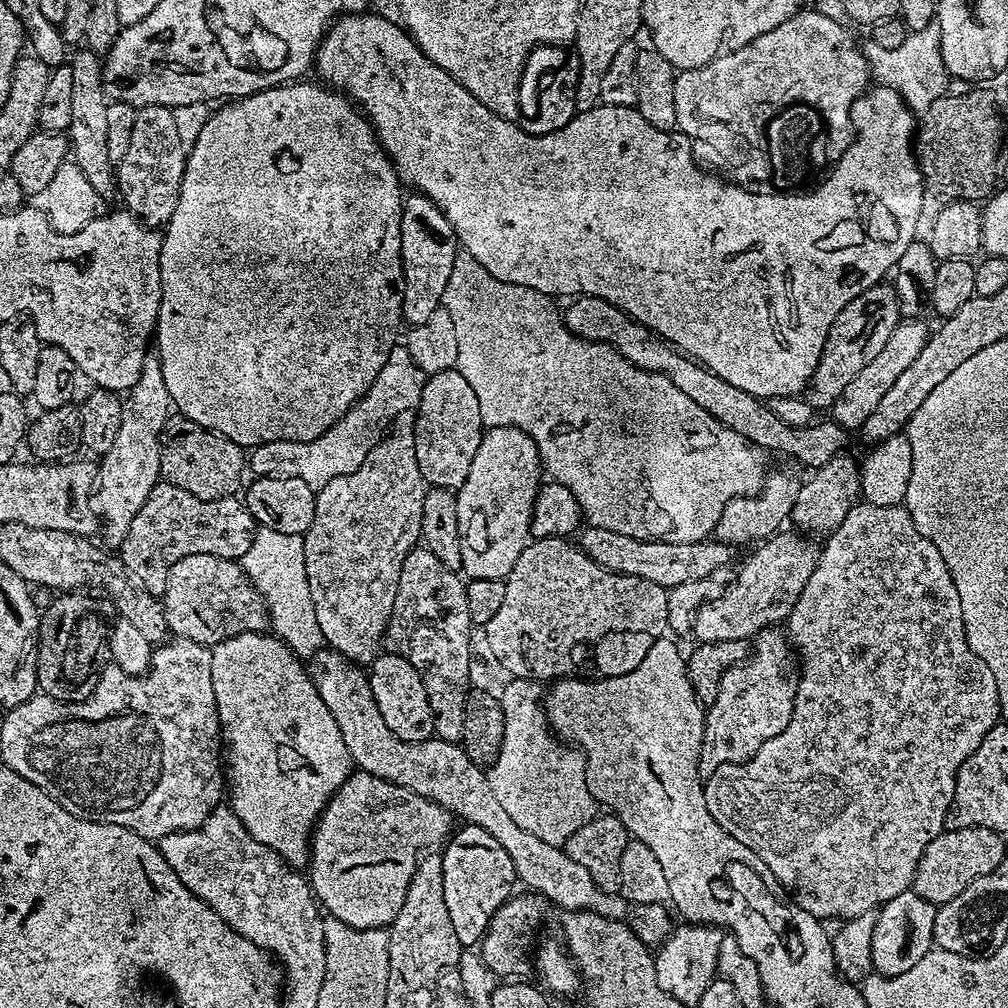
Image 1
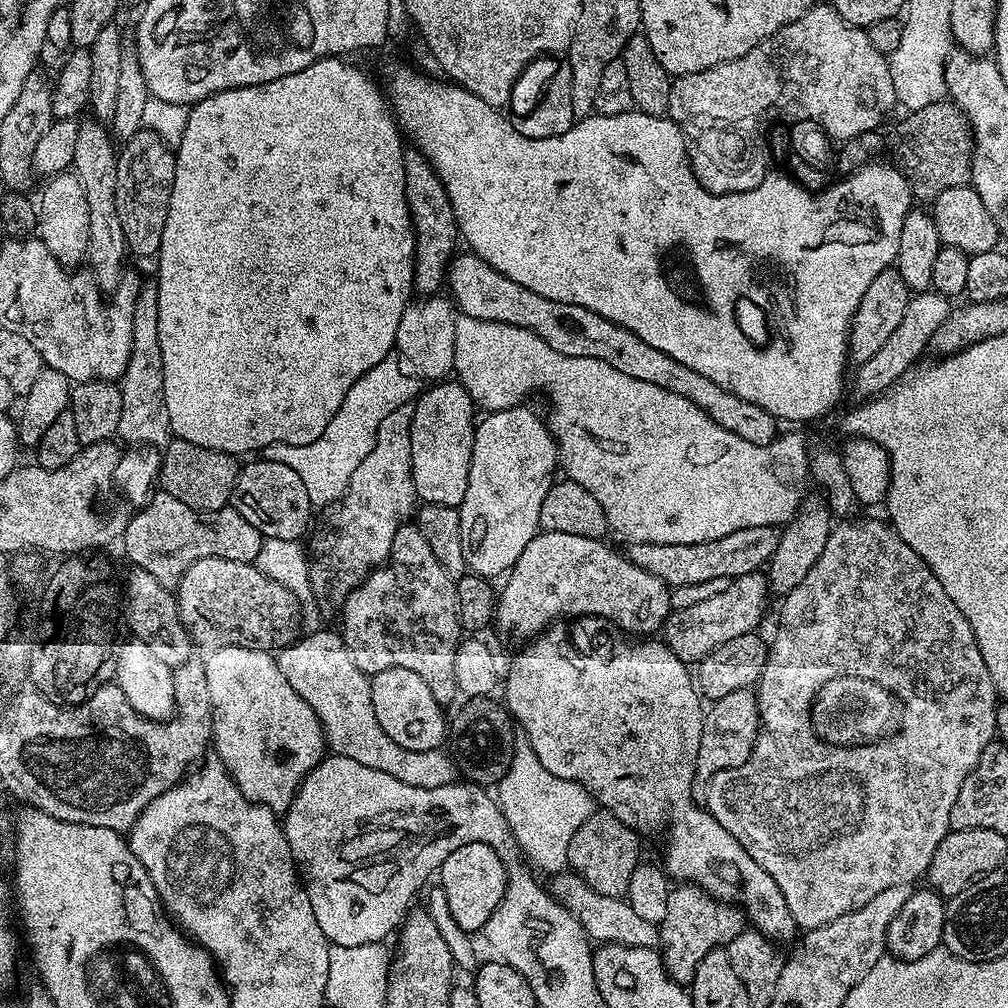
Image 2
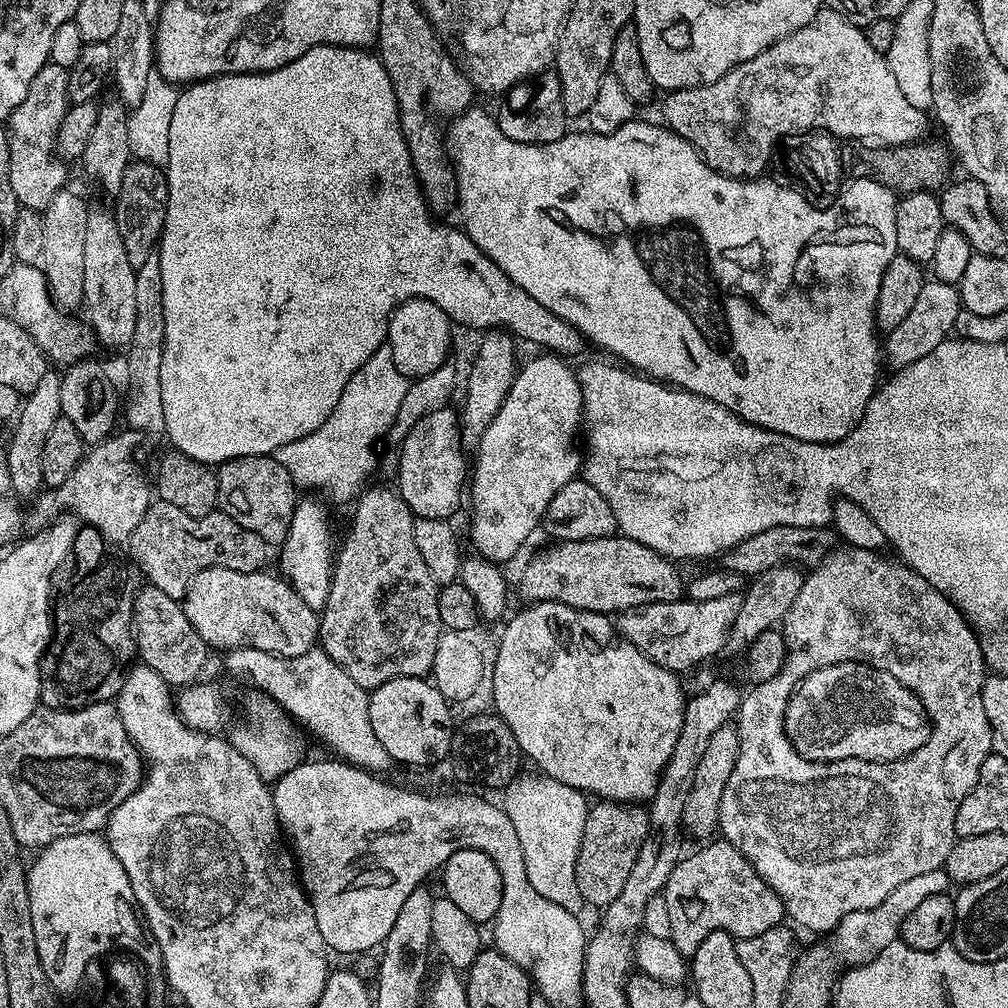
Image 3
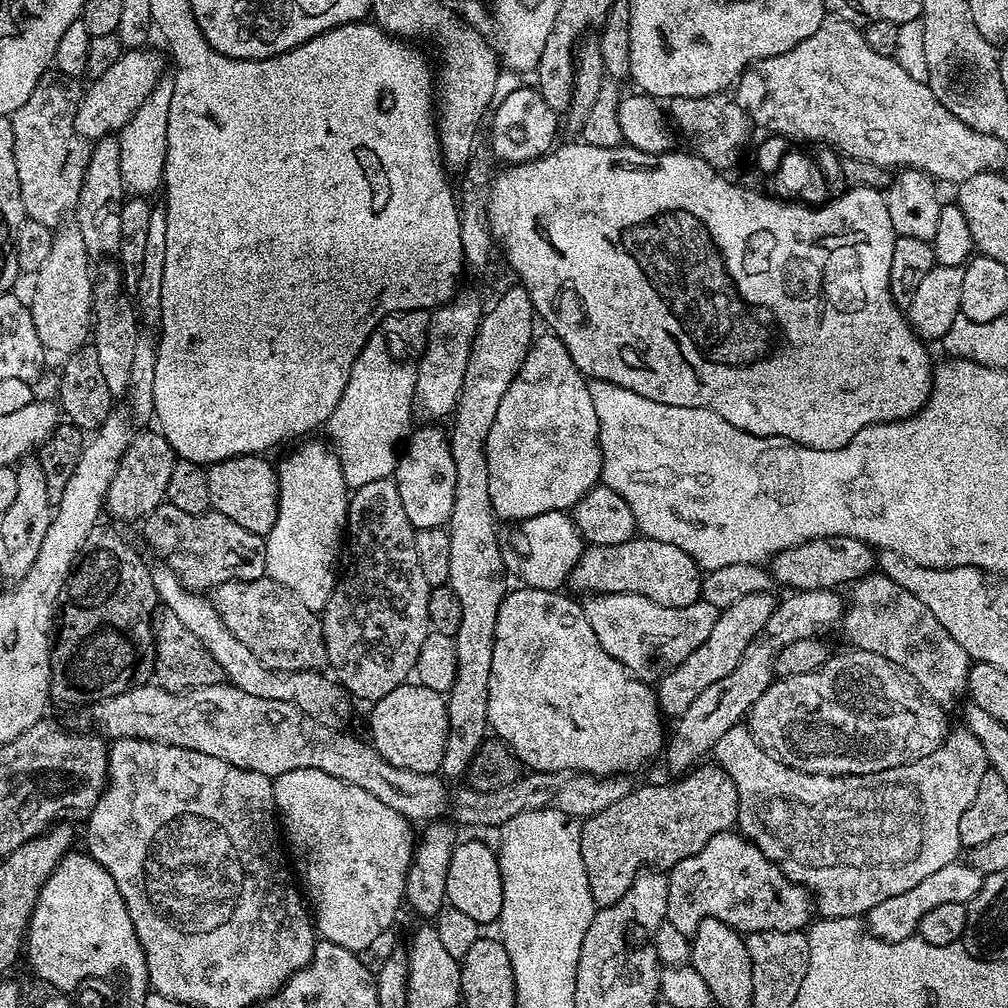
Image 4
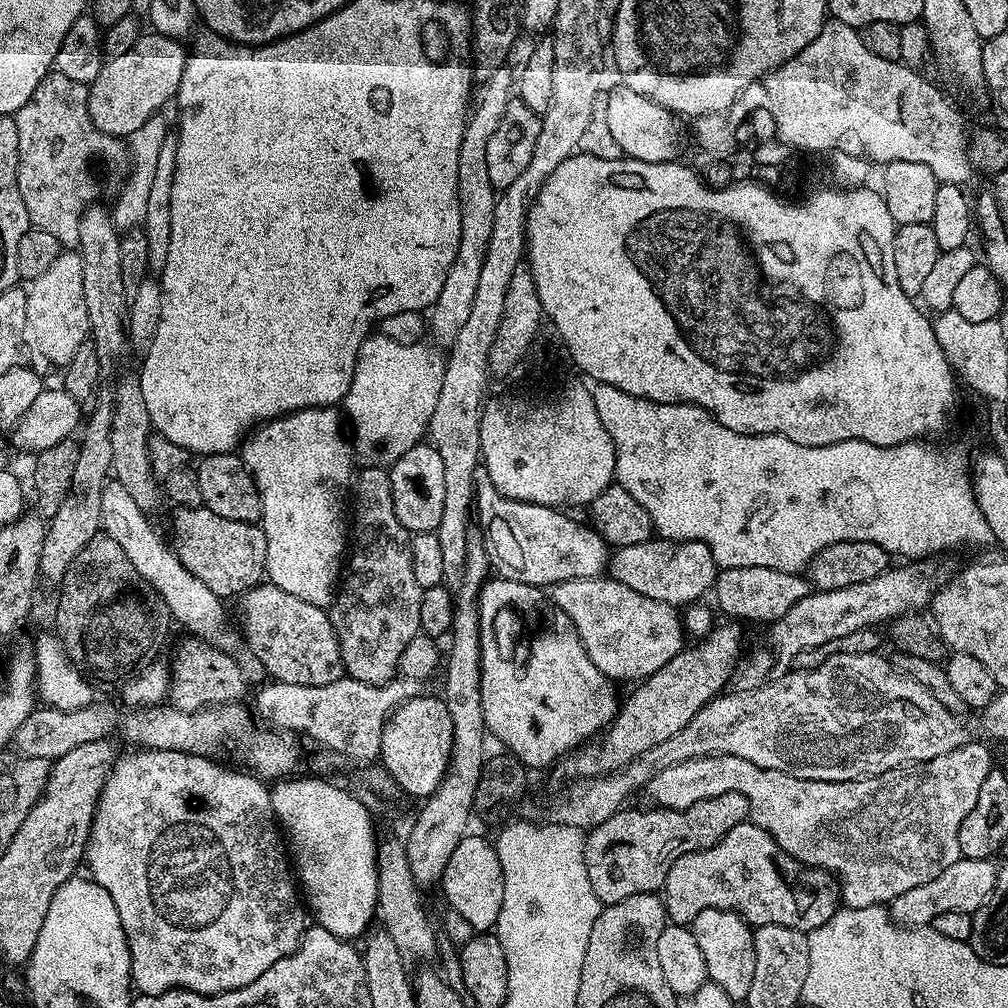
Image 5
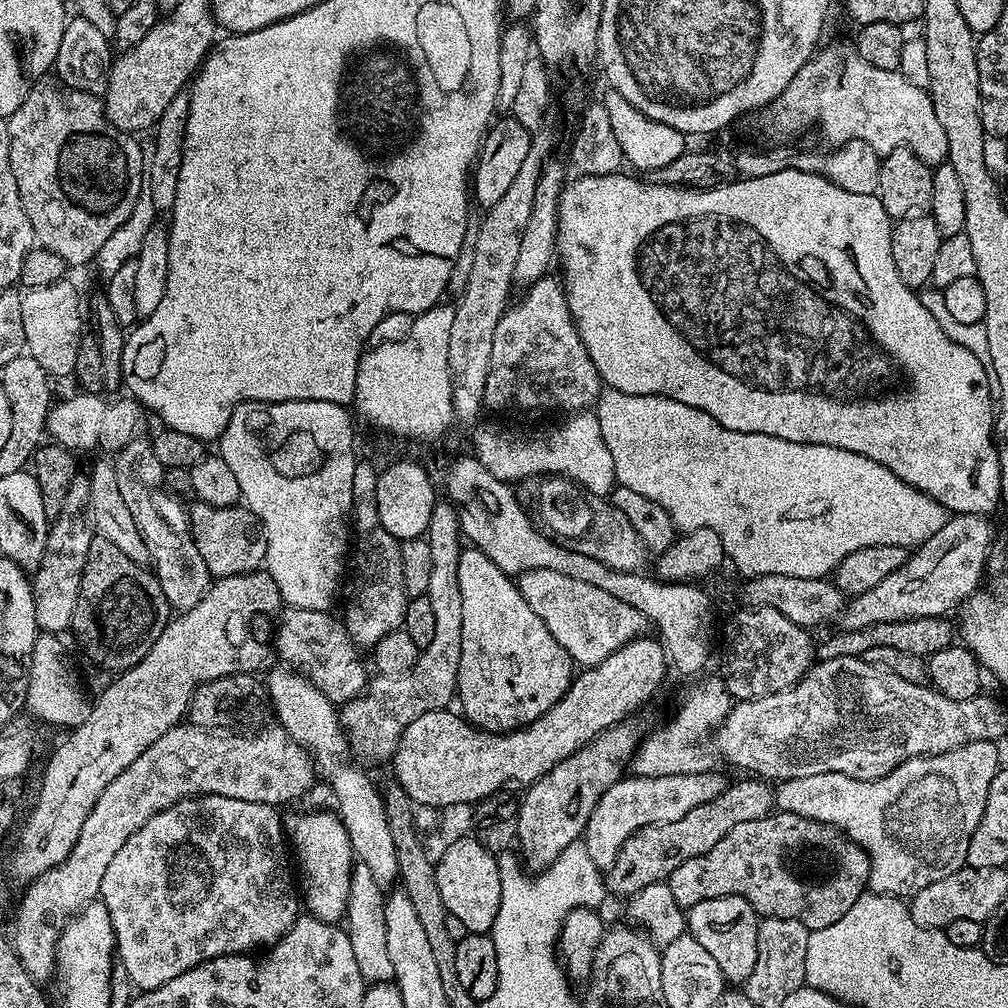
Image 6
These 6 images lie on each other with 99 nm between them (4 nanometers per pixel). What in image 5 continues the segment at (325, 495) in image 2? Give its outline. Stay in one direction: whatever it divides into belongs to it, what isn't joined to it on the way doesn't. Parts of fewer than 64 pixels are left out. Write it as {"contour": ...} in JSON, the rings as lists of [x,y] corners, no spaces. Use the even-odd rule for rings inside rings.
{"contour":[[[382,334],[364,339],[342,408],[347,423],[348,420],[352,423],[355,455],[359,459],[361,456],[365,465],[391,466],[406,450],[425,439],[430,414],[434,414],[434,406],[438,406],[444,366],[441,353],[439,356],[428,342],[403,344]]]}

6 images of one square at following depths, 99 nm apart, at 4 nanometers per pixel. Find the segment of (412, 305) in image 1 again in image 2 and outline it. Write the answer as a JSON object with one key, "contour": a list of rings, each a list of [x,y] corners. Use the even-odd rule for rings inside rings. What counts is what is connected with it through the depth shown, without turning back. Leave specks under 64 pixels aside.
{"contour":[[[408,150],[404,153],[404,177],[406,178],[406,198],[408,199],[408,214],[412,217],[412,230],[416,234],[416,259],[412,262],[412,287],[421,297],[427,298],[429,296],[435,296],[443,289],[446,284],[446,277],[448,275],[448,269],[450,267],[450,261],[453,259],[454,251],[452,247],[455,246],[456,240],[458,244],[458,229],[456,227],[456,219],[452,213],[452,207],[450,206],[450,198],[446,194],[446,190],[442,186],[442,182],[438,178],[438,174],[432,168],[432,161],[425,158],[425,156],[418,150]]]}

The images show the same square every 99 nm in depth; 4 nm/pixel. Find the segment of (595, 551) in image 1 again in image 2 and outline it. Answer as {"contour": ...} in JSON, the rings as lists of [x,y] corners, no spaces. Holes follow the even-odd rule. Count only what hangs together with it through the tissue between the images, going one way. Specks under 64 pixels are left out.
{"contour":[[[746,526],[726,534],[726,538],[714,538],[714,542],[693,544],[655,544],[654,542],[629,543],[626,555],[634,566],[654,574],[663,584],[672,588],[690,586],[694,582],[710,582],[710,578],[726,578],[729,582],[751,572],[759,572],[769,563],[774,550],[778,550],[781,529],[766,526]]]}

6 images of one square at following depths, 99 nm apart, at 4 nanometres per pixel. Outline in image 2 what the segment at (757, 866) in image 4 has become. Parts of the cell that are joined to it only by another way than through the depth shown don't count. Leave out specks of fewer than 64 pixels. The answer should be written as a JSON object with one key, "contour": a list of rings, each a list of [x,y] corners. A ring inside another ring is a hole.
{"contour":[[[681,883],[673,887],[666,902],[666,918],[659,924],[660,944],[658,951],[664,968],[675,984],[691,985],[698,966],[710,954],[710,950],[724,948],[738,934],[746,930],[746,917],[735,904],[716,900],[696,884]]]}

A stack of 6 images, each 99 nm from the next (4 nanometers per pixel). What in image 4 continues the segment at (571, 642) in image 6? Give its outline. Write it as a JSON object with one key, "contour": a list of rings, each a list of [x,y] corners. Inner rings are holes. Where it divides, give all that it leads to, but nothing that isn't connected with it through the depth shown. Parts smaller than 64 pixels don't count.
{"contour":[[[619,590],[585,599],[583,606],[594,634],[598,634],[602,650],[606,650],[610,658],[617,660],[636,679],[645,682],[651,681],[652,675],[663,674],[678,666],[678,662],[690,658],[690,654],[710,638],[710,630],[714,630],[718,615],[718,609],[703,598],[690,606],[671,608],[633,592]]]}

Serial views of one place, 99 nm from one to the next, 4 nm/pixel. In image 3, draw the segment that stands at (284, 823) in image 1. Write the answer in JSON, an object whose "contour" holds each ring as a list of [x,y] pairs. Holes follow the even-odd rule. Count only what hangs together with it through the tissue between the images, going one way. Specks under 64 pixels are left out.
{"contour":[[[259,690],[249,693],[248,701],[244,704],[244,718],[247,722],[240,728],[231,729],[233,732],[230,742],[236,747],[238,754],[245,756],[254,766],[254,770],[258,770],[263,780],[275,782],[305,759],[304,742],[299,737],[301,729],[279,702]]]}

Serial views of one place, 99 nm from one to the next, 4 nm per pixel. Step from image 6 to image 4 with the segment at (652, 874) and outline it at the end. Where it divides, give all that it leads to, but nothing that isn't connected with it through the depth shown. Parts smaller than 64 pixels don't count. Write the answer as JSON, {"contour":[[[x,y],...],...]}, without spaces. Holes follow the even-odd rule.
{"contour":[[[708,762],[687,773],[677,784],[644,784],[633,787],[626,798],[618,798],[614,806],[606,806],[598,814],[587,817],[580,825],[580,849],[586,866],[586,878],[590,882],[590,894],[597,909],[610,906],[630,890],[634,878],[649,866],[671,866],[690,854],[698,854],[710,838],[729,831],[736,824],[738,814],[738,790],[727,772],[715,763]]]}

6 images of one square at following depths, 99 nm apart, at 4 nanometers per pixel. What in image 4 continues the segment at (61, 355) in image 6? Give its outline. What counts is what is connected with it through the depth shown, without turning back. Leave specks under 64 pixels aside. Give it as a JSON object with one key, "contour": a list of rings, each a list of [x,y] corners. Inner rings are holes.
{"contour":[[[68,222],[55,229],[53,246],[46,262],[34,276],[36,289],[32,292],[30,307],[34,318],[34,330],[49,353],[69,354],[89,343],[94,331],[92,318],[93,269],[88,269],[90,257],[86,242],[82,242],[82,230]]]}

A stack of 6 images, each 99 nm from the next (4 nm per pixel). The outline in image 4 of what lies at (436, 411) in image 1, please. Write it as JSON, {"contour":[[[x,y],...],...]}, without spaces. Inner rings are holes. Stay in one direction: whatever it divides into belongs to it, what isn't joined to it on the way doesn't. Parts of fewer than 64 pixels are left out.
{"contour":[[[420,426],[407,437],[399,453],[394,481],[403,509],[413,529],[442,528],[454,510],[454,458],[450,454],[449,433],[436,426]]]}

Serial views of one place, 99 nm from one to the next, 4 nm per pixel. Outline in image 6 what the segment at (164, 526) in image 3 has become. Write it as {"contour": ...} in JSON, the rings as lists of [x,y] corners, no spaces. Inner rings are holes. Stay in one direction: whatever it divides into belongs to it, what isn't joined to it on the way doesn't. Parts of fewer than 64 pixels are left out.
{"contour":[[[196,500],[188,508],[190,535],[202,554],[212,577],[233,576],[255,572],[264,564],[266,554],[266,534],[260,525],[260,519],[250,509],[243,506],[219,508]]]}

